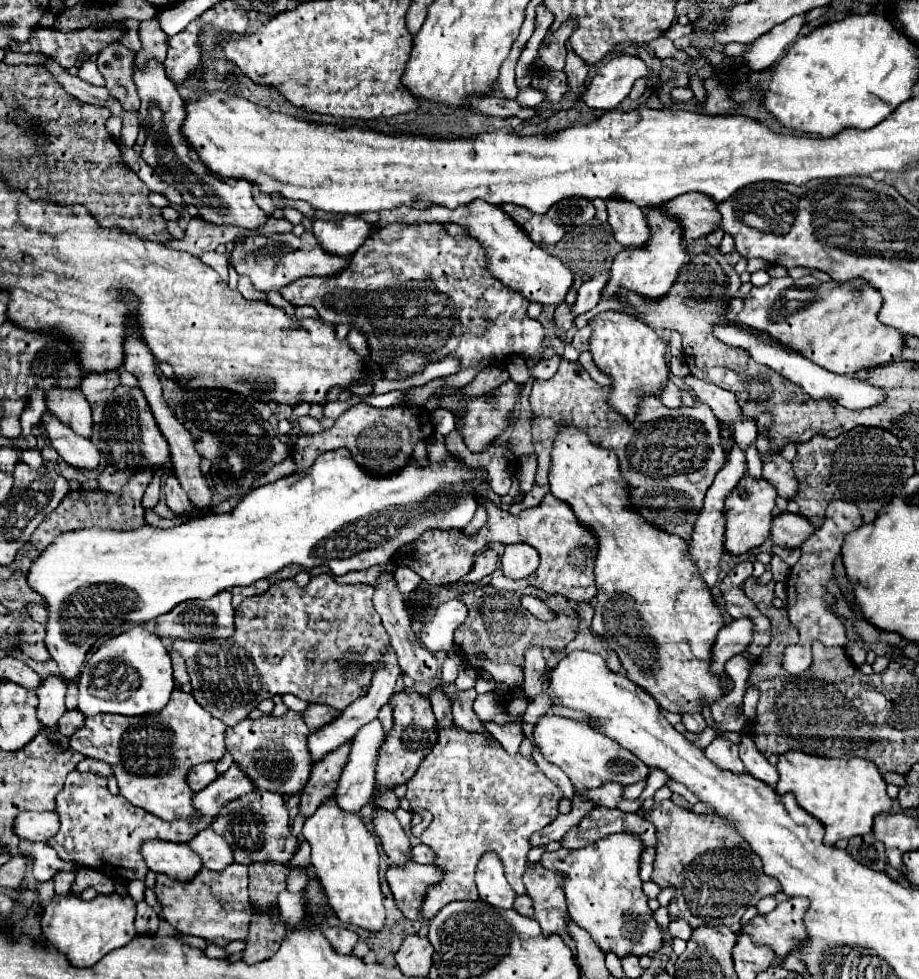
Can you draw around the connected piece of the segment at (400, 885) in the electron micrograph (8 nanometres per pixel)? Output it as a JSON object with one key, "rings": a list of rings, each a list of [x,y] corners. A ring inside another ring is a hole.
{"rings":[[[407,863],[403,867],[389,867],[387,869],[387,883],[395,897],[397,907],[403,911],[407,919],[419,919],[419,909],[425,899],[425,891],[429,885],[439,883],[443,879],[441,867],[435,865],[419,865]]]}

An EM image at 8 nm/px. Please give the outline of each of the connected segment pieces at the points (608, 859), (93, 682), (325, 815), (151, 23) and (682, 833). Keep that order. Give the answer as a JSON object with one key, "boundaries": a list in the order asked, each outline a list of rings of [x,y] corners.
{"boundaries":[[[[607,835],[597,843],[583,849],[545,851],[541,865],[551,871],[565,873],[569,881],[563,885],[569,917],[583,929],[589,931],[593,941],[607,953],[613,951],[619,957],[629,953],[653,955],[661,947],[661,929],[653,919],[653,911],[647,905],[639,879],[641,861],[641,839],[635,835]]],[[[143,625],[111,637],[93,651],[91,659],[79,675],[79,705],[77,709],[87,715],[117,713],[117,715],[141,715],[151,711],[161,711],[175,687],[173,669],[169,653],[163,641],[149,633]]],[[[331,795],[331,799],[325,799],[305,821],[303,837],[311,843],[311,865],[315,867],[315,875],[319,877],[335,915],[343,923],[379,931],[385,923],[385,907],[379,887],[379,847],[361,813],[341,811],[335,795]]],[[[157,19],[143,21],[139,27],[139,35],[143,41],[143,49],[137,53],[137,67],[141,67],[145,59],[157,59],[159,63],[163,63],[167,55],[167,35],[159,27]]],[[[673,801],[653,805],[649,817],[643,809],[639,813],[657,827],[657,855],[651,881],[659,887],[677,887],[677,897],[667,907],[673,921],[685,919],[691,929],[707,925],[711,919],[735,917],[739,921],[747,907],[761,897],[781,891],[779,883],[763,873],[763,865],[751,847],[719,815],[697,815]]]]}

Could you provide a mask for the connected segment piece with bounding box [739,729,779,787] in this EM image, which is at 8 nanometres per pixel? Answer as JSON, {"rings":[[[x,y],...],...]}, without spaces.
{"rings":[[[741,731],[741,743],[739,743],[739,755],[741,755],[741,761],[745,763],[745,769],[765,781],[767,785],[775,787],[777,785],[777,767],[769,763],[769,759],[765,755],[761,755],[761,751],[757,751],[757,745],[753,743],[753,735],[749,735],[749,731]]]}

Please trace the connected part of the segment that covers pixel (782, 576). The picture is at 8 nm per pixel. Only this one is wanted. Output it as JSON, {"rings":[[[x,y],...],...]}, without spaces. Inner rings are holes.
{"rings":[[[777,555],[772,556],[769,568],[773,574],[773,581],[787,581],[789,567],[787,567],[787,565],[777,557]]]}

